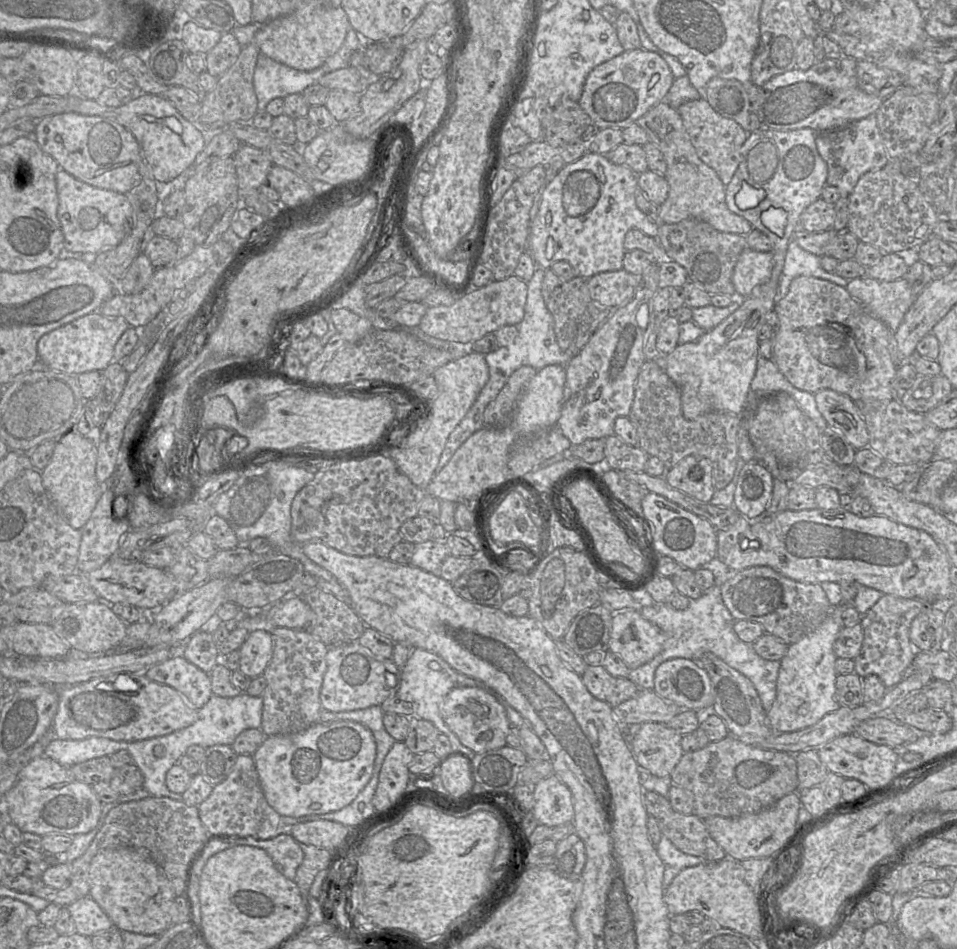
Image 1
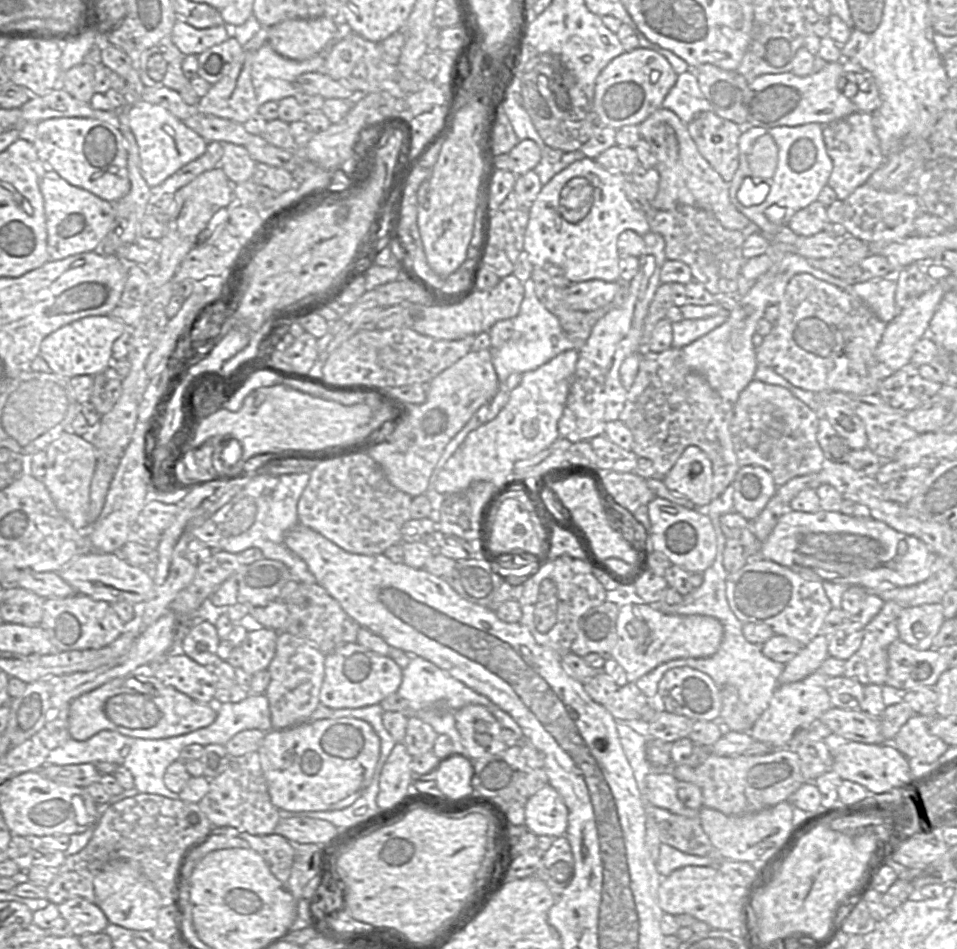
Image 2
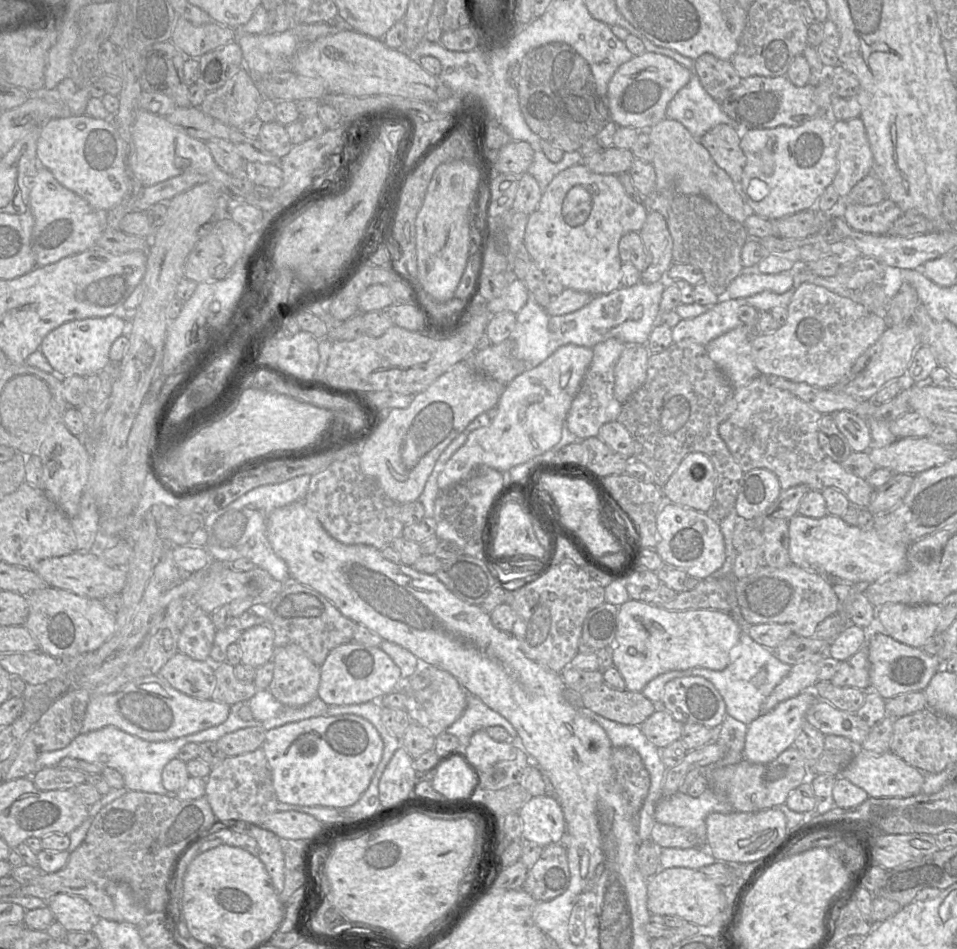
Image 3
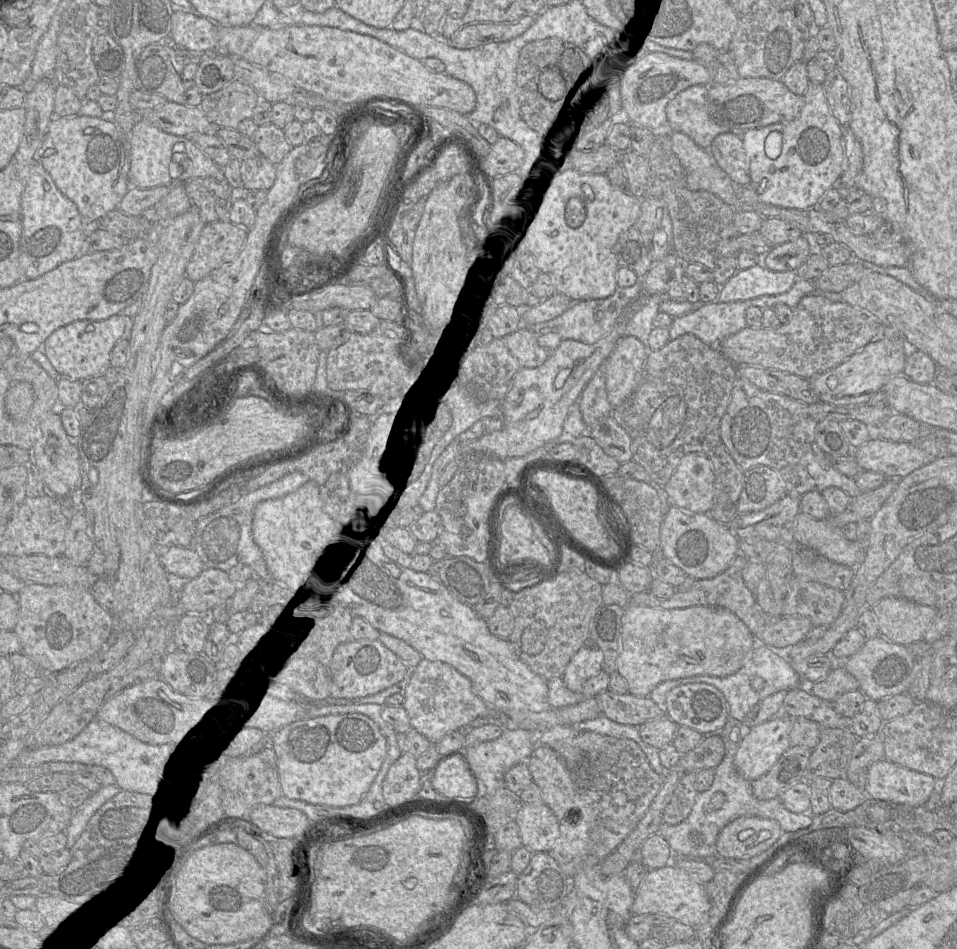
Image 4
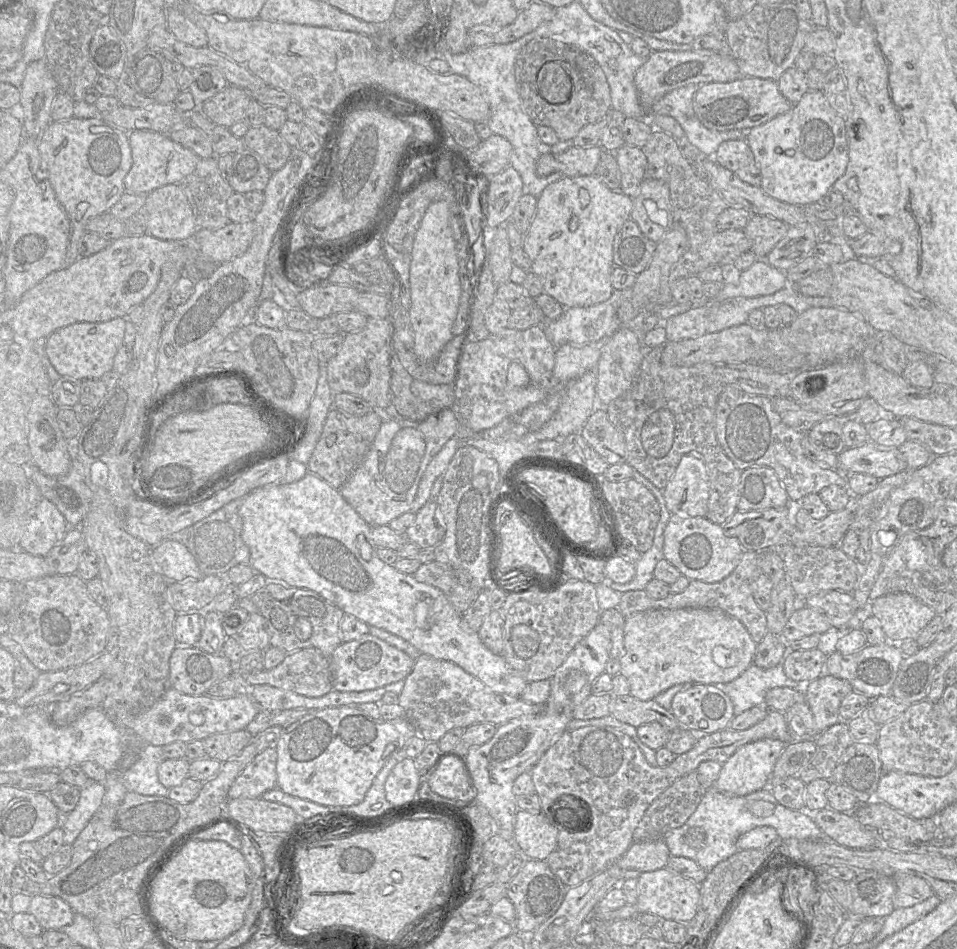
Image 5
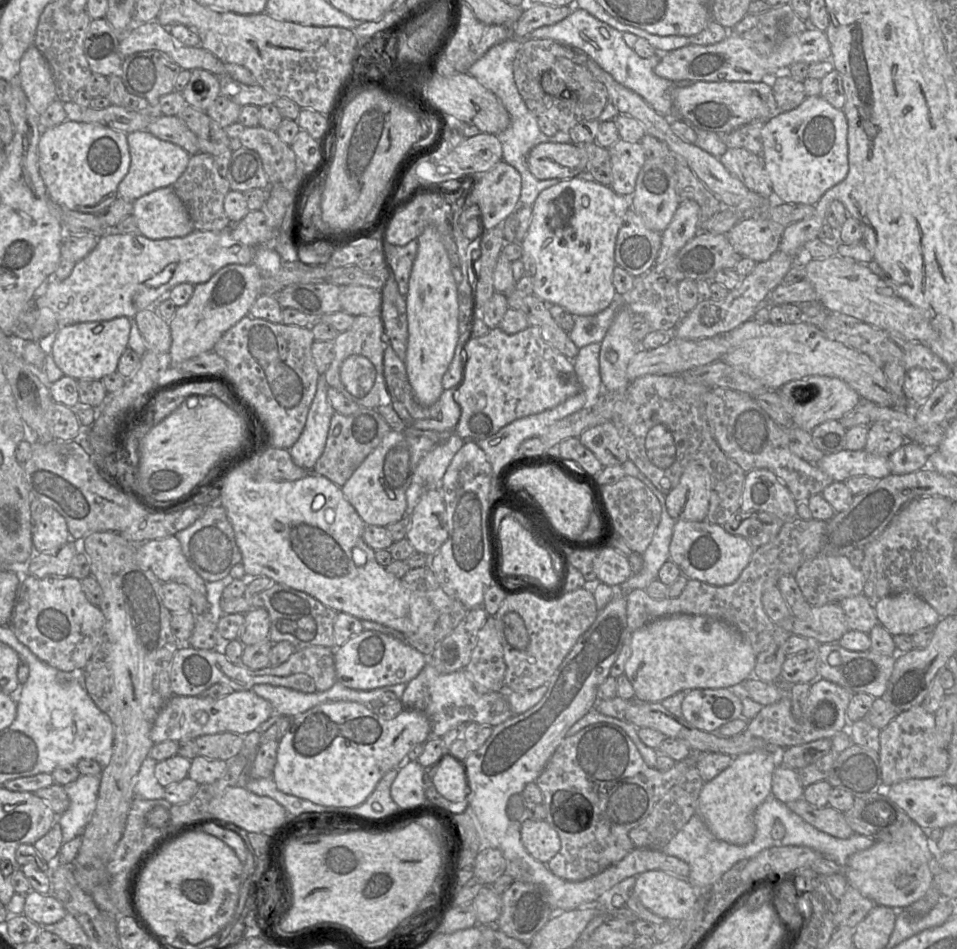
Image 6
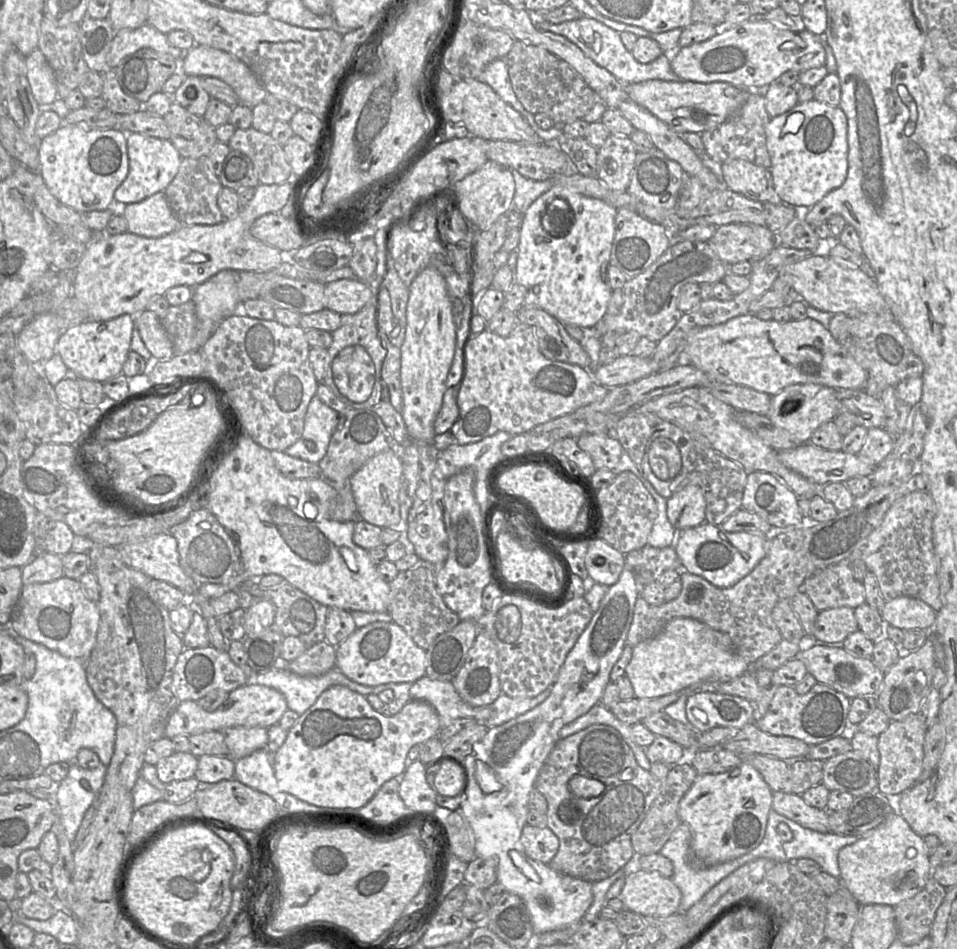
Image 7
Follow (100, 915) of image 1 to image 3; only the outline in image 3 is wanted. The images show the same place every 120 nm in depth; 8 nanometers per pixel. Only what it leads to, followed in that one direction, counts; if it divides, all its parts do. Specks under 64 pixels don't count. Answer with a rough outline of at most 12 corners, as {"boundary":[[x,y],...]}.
{"boundary":[[77,895],[44,901],[67,931],[90,932],[100,919]]}

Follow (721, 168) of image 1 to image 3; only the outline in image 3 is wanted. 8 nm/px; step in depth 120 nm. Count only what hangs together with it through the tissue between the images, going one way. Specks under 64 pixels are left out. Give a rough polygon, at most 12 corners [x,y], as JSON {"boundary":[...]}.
{"boundary":[[719,124],[698,140],[740,183],[747,162],[733,127]]}

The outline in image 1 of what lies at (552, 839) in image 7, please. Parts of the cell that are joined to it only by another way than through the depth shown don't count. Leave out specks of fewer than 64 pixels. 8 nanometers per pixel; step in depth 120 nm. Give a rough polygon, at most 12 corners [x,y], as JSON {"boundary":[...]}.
{"boundary":[[553,774],[536,784],[532,813],[550,828],[573,821],[571,791]]}

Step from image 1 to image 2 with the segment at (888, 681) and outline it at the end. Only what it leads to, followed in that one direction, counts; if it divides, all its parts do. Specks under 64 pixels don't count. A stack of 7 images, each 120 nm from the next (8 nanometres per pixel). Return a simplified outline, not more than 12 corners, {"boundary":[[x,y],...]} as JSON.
{"boundary":[[884,602],[864,626],[844,676],[886,685],[888,647],[899,639],[902,607]]}

